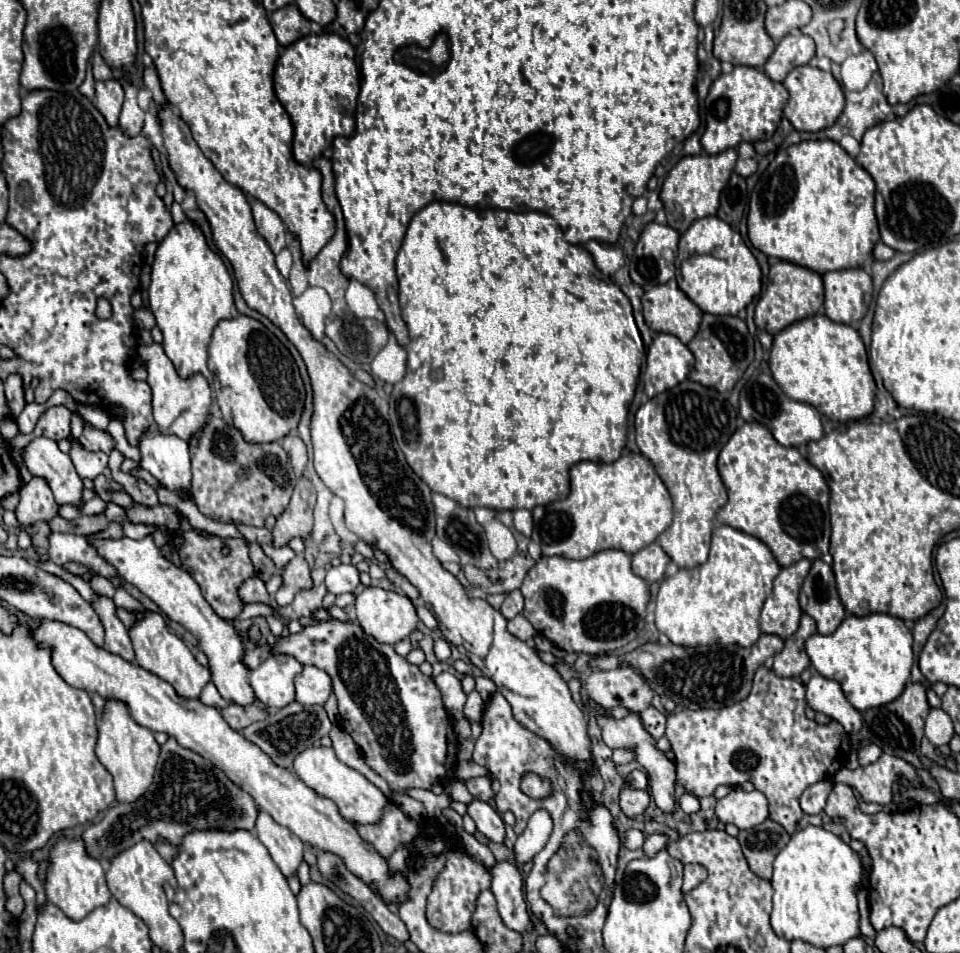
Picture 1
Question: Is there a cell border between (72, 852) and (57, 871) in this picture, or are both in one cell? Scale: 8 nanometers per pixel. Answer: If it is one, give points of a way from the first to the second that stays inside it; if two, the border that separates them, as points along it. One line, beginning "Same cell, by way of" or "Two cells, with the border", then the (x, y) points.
Same cell, by way of (65, 862)

